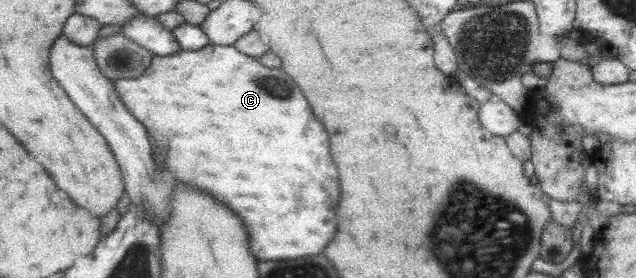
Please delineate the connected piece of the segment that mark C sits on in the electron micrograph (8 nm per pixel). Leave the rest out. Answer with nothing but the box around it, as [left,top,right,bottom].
[111,43,339,260]

